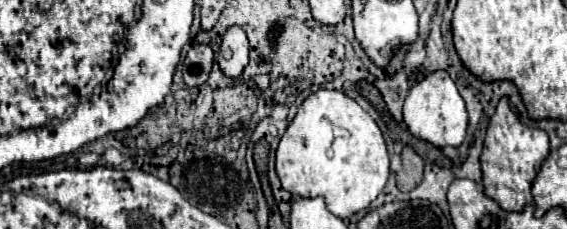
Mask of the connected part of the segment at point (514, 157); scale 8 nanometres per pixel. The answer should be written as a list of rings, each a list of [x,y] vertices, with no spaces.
[[[503,97],[497,105],[495,115],[489,121],[487,137],[481,153],[483,185],[485,193],[495,199],[503,211],[523,211],[527,203],[533,201],[531,185],[537,177],[537,169],[549,155],[549,137],[543,129],[527,127],[519,121],[515,111],[509,105],[509,99]]]

